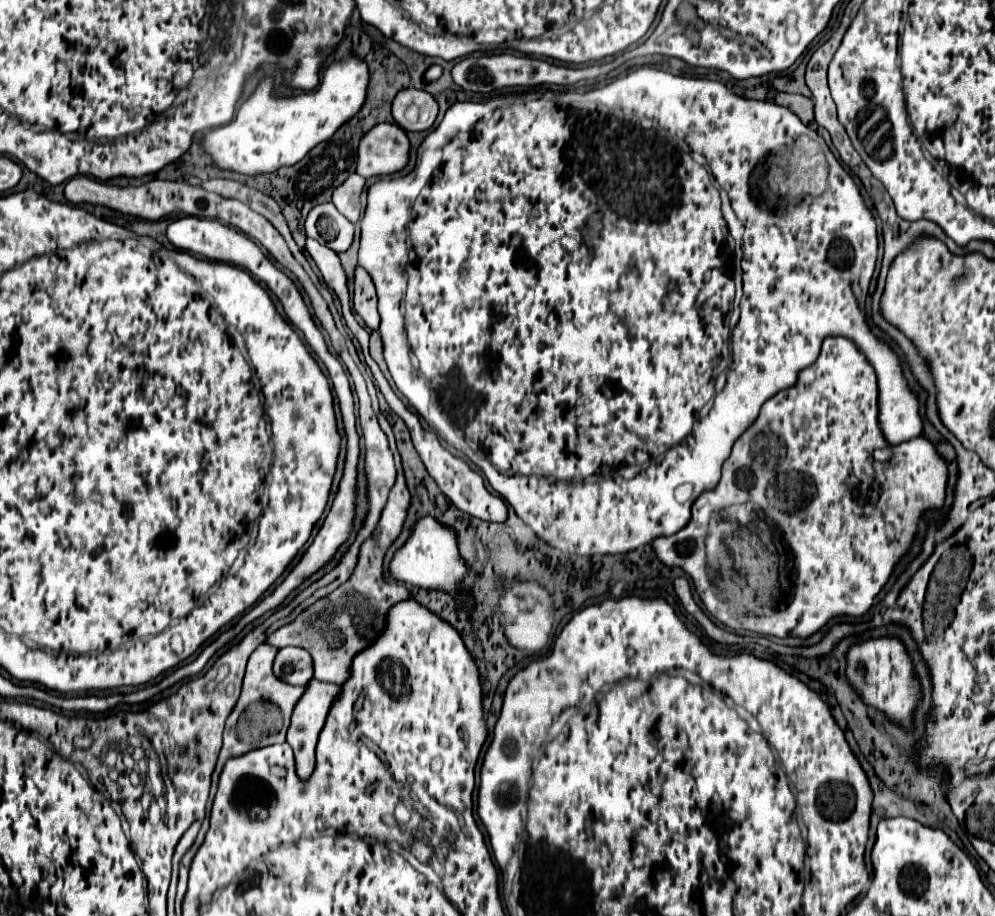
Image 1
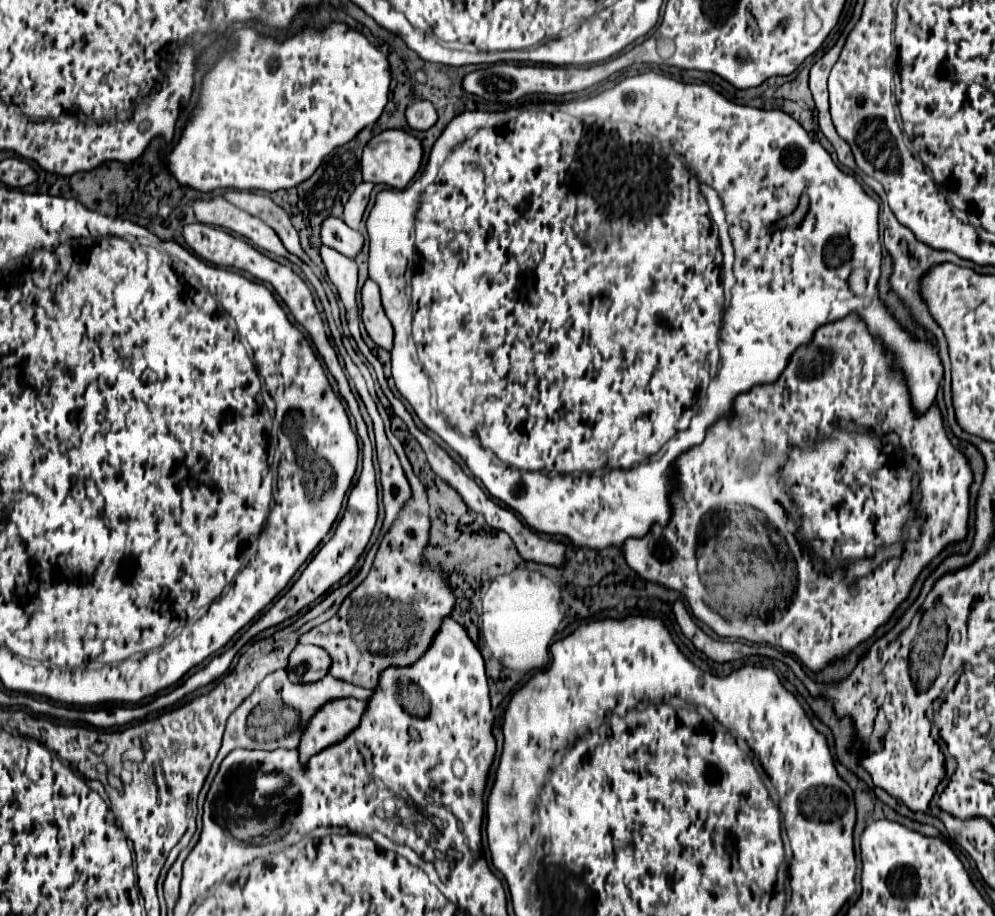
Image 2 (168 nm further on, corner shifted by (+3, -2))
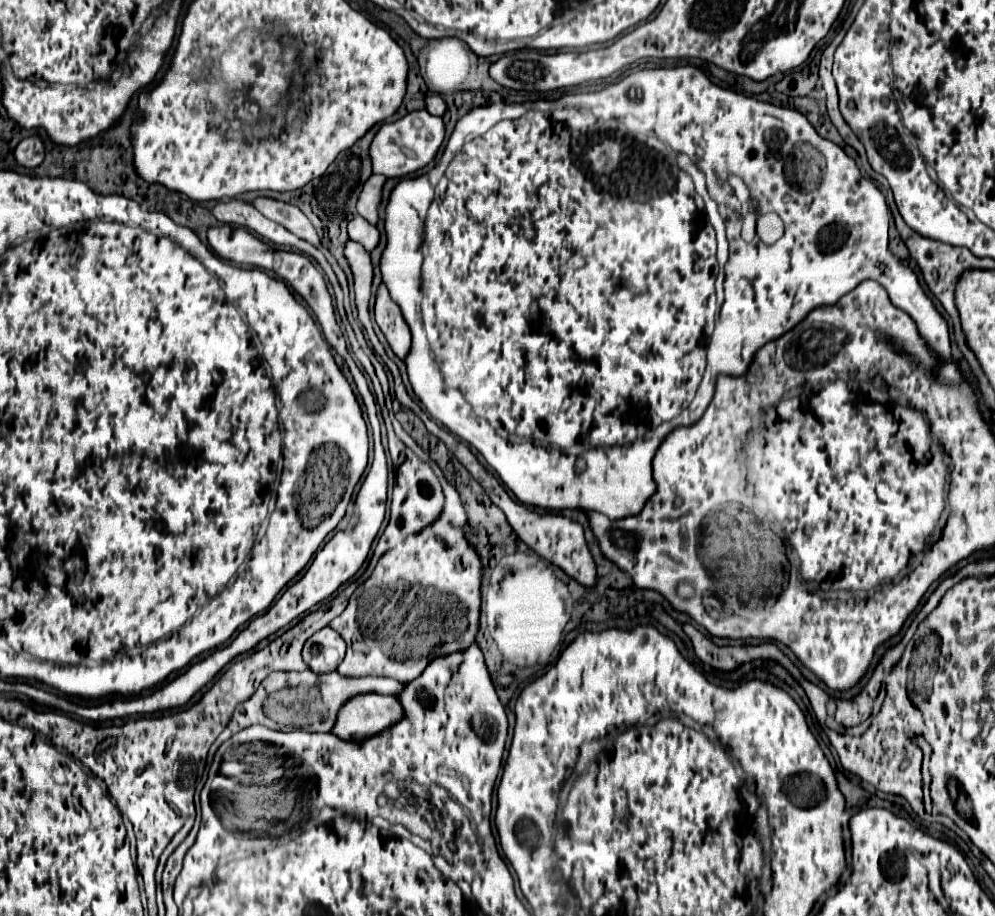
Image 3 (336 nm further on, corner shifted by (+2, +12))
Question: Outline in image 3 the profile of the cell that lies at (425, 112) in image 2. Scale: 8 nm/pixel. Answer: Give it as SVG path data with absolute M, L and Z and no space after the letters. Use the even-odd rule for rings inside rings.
M439 94L429 96L425 102L427 102L425 108L427 108L429 114L433 114L433 116L443 116L443 114L445 114L445 108L447 108L447 106L445 106L445 102L443 102L443 98L441 98Z

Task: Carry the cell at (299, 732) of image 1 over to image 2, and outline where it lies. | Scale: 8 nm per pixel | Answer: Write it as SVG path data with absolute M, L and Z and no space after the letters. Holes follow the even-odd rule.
M342 698L324 704L314 714L314 720L310 720L310 728L302 732L302 740L298 744L300 764L306 766L310 756L346 738L348 732L358 726L362 712L364 712L364 700L356 698Z

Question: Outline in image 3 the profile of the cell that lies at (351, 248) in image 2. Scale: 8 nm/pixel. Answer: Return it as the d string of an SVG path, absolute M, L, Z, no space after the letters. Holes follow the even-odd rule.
M355 216L355 220L349 222L349 236L351 240L363 244L367 252L371 252L379 244L379 238L381 238L379 230L361 216Z

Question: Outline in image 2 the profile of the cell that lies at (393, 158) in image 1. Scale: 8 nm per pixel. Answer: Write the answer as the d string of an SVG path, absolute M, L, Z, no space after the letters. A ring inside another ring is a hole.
M384 130L376 134L362 152L362 178L372 184L386 184L392 188L406 188L422 162L422 144L404 130Z

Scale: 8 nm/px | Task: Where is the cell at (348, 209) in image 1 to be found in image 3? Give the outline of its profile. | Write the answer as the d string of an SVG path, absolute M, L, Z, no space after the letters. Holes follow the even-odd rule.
M373 174L361 194L359 194L359 202L357 202L357 212L371 224L379 222L379 206L381 206L381 192L383 192L383 184L385 184L385 176Z

